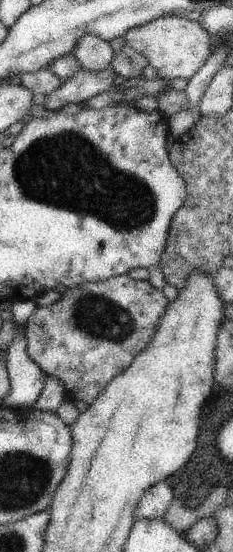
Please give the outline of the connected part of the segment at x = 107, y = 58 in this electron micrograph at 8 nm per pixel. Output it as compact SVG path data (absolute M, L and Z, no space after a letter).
M94 34L82 36L82 40L74 48L73 55L78 60L78 66L88 71L106 70L115 58L110 42Z

